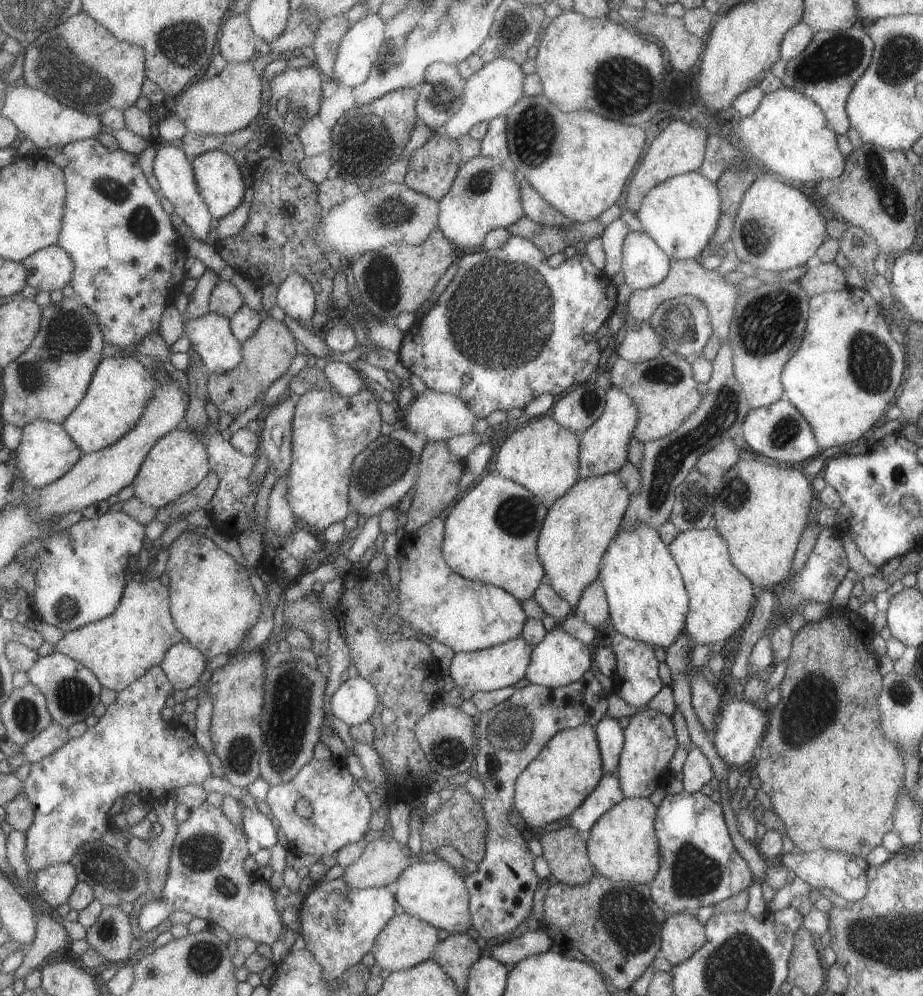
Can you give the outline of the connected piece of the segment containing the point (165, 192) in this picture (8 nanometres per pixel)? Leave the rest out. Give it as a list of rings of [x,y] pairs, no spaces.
[[[157,141],[157,156],[153,164],[153,172],[160,184],[161,195],[175,206],[175,213],[191,228],[192,232],[203,242],[211,230],[213,215],[205,197],[201,194],[194,171],[193,159],[183,150],[165,142]]]

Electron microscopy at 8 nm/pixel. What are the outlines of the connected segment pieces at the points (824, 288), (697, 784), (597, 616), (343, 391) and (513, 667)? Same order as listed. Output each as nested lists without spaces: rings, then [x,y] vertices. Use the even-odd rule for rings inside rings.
[[[820,263],[817,267],[808,268],[796,281],[809,298],[821,293],[840,291],[847,286],[844,272],[835,263]]]
[[[698,745],[691,746],[681,771],[683,774],[681,784],[683,790],[688,793],[699,791],[714,776],[707,757]]]
[[[601,579],[591,581],[581,593],[573,613],[594,628],[608,621],[608,604]]]
[[[327,360],[322,370],[334,388],[333,392],[338,395],[351,396],[367,388],[364,376],[359,375],[349,363]]]
[[[521,635],[501,644],[478,651],[459,651],[452,656],[449,674],[455,685],[475,691],[494,691],[501,687],[511,687],[525,676],[533,646],[526,644]]]

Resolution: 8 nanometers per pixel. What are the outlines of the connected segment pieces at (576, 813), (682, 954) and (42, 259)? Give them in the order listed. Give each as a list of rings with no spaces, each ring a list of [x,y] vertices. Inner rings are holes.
[[[617,770],[605,773],[589,796],[568,816],[569,825],[587,836],[595,821],[623,797]]]
[[[693,913],[669,914],[661,929],[660,955],[675,966],[687,960],[705,941],[705,924],[700,924]]]
[[[59,245],[41,249],[24,260],[28,268],[28,284],[39,291],[63,290],[73,280],[76,264]]]

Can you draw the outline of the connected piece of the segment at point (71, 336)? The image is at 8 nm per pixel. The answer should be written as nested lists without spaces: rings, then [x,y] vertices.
[[[78,297],[50,303],[42,310],[42,329],[33,344],[3,369],[5,423],[25,427],[36,420],[63,424],[80,406],[93,382],[103,355],[104,332],[91,316],[92,310]]]

